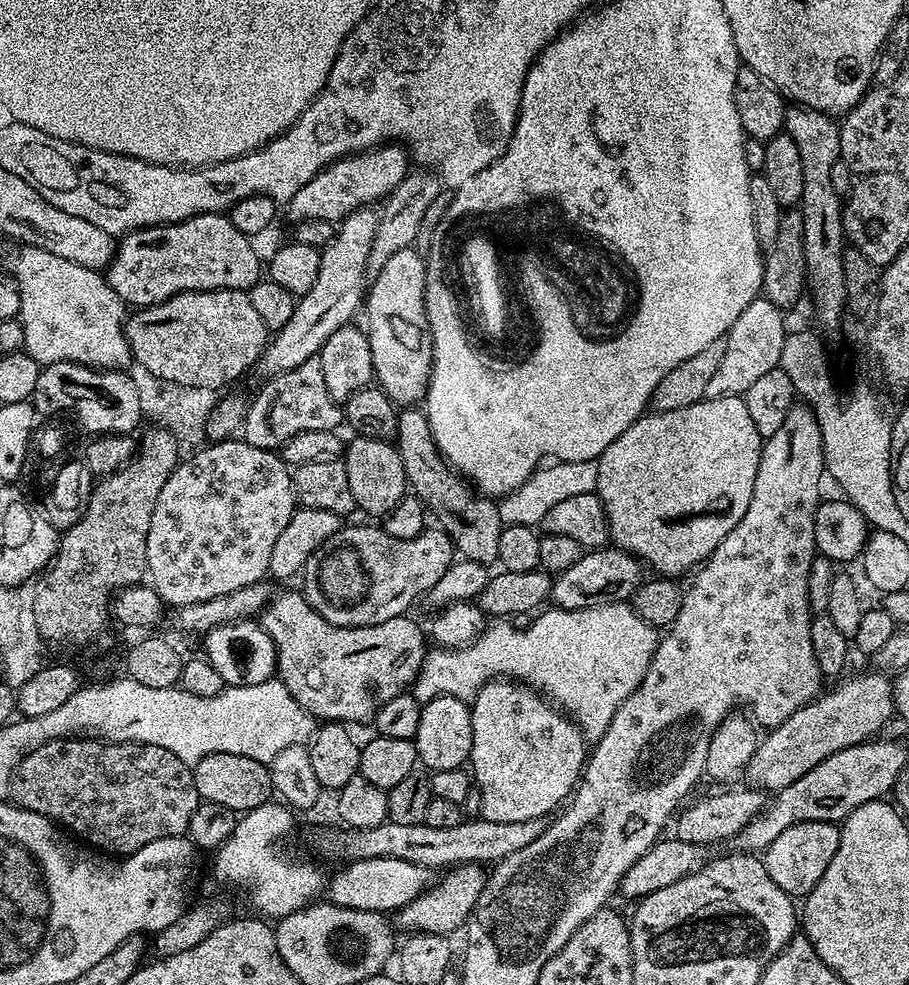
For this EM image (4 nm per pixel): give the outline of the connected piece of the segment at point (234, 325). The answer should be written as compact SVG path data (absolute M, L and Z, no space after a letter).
M238 290L183 292L132 315L126 320L126 335L133 361L158 378L182 386L223 389L223 384L238 379L247 368L255 365L270 339L268 328L262 326L262 318L258 318L247 292Z

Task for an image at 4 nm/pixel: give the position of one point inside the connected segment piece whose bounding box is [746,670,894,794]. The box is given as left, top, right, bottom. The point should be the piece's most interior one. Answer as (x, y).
(851, 714)

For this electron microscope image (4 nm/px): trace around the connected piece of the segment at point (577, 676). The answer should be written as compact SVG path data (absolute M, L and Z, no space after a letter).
M621 602L619 604L599 604L593 608L583 608L582 610L566 610L555 606L549 607L549 612L541 611L533 624L528 624L519 632L516 628L511 628L511 623L496 622L491 626L485 627L475 640L465 643L459 647L436 646L425 655L424 664L420 667L420 672L416 675L416 681L410 685L412 696L421 706L430 703L434 698L439 696L453 696L465 702L471 702L482 690L482 686L486 686L492 680L497 678L511 678L513 681L526 684L530 688L535 688L537 692L543 694L549 701L555 702L561 709L567 710L574 717L575 723L579 724L581 732L584 733L585 741L595 742L602 738L602 734L606 730L606 726L610 726L610 722L614 718L614 714L618 710L618 706L622 706L622 702L626 702L626 698L630 698L630 694L634 694L634 690L638 690L638 686L642 682L642 678L646 674L646 670L650 666L650 662L654 658L654 650L658 643L657 629L645 622L635 610L632 609L631 603Z

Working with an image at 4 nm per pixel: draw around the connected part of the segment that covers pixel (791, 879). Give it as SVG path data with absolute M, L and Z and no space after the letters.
M798 821L782 830L782 834L770 842L768 848L762 852L762 859L770 878L774 878L774 882L778 882L778 886L782 886L782 890L789 896L800 898L811 892L818 878L826 874L826 866L830 866L830 858L834 858L839 841L840 829L835 823Z

